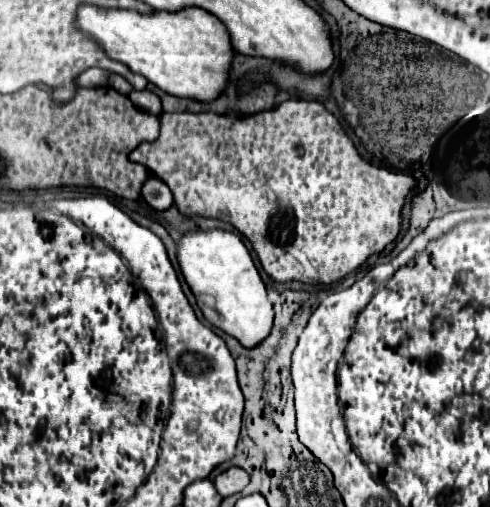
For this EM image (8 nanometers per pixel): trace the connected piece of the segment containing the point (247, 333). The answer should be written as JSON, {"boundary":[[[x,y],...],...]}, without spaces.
{"boundary":[[[214,229],[186,233],[178,243],[182,275],[192,289],[206,321],[240,341],[242,347],[258,347],[272,331],[274,311],[260,273],[238,235]]]}

